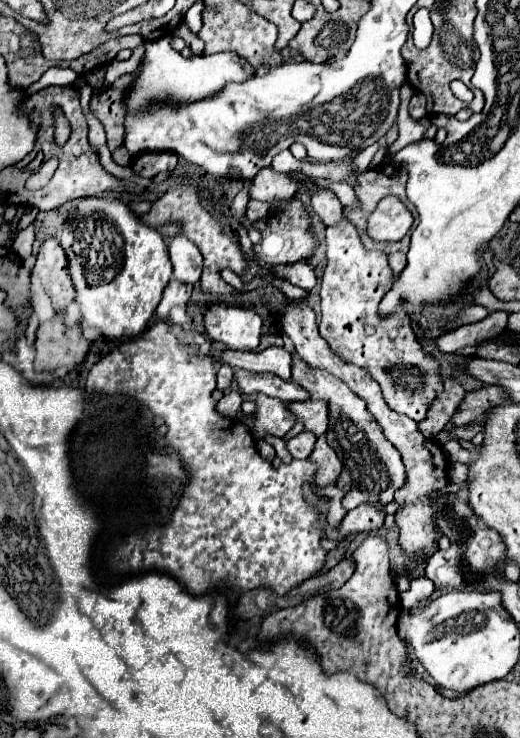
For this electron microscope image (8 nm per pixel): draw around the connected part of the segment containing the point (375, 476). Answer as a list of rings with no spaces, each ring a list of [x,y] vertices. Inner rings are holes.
[[[292,353],[292,381],[298,381],[312,399],[326,399],[330,403],[330,427],[328,427],[328,443],[340,455],[342,473],[338,477],[340,485],[350,483],[350,491],[344,497],[344,507],[354,509],[360,503],[368,501],[394,501],[396,489],[400,489],[406,481],[406,471],[398,449],[384,437],[378,421],[366,409],[366,403],[348,389],[344,381],[332,377],[322,369],[312,369],[298,353]],[[376,487],[384,487],[376,495]]]

